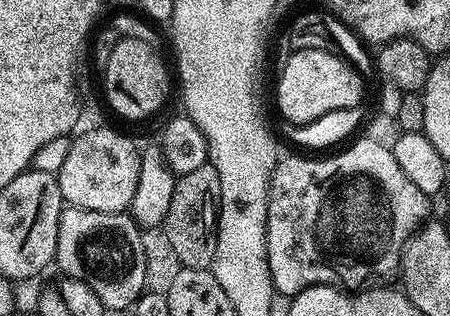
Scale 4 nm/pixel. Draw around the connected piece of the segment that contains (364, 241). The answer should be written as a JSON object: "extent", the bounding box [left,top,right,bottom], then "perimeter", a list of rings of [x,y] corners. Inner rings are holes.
{"extent":[267,136,430,296],"perimeter":[[[362,136],[358,142],[352,142],[333,152],[338,154],[333,154],[330,158],[300,158],[297,154],[291,155],[290,158],[278,157],[277,167],[269,178],[267,204],[267,260],[271,268],[273,288],[278,295],[292,296],[308,286],[336,286],[346,292],[357,292],[370,284],[380,283],[377,282],[380,278],[387,277],[392,270],[394,273],[400,267],[403,240],[408,239],[422,219],[428,215],[425,213],[429,210],[430,195],[419,192],[419,188],[415,188],[415,184],[411,184],[411,180],[403,176],[403,168],[399,168],[399,160],[395,160],[392,149],[386,143],[376,142],[374,138],[368,136]]]}

